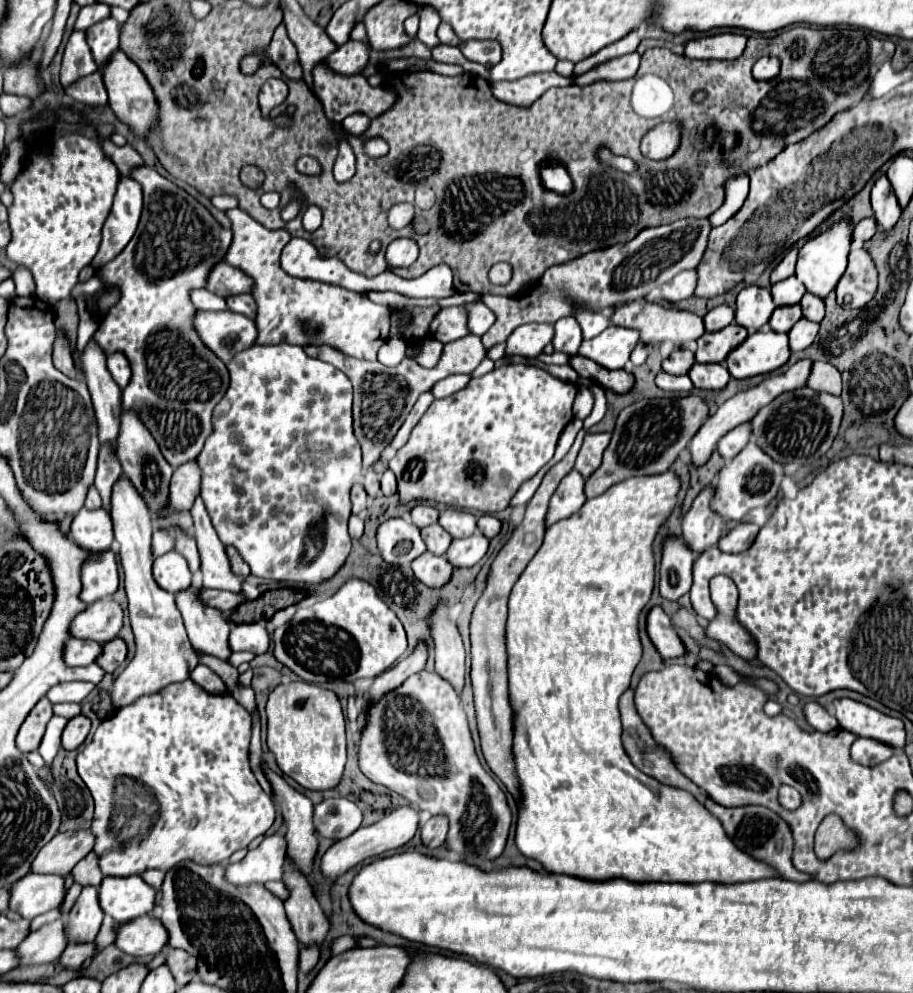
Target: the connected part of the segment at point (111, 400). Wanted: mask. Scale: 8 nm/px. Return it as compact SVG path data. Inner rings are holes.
M90 339L86 345L82 359L82 367L86 373L86 383L92 395L94 411L96 411L96 423L98 423L98 439L100 445L108 443L112 451L116 451L118 445L118 415L122 415L120 409L120 387L114 383L106 369L106 355L102 349Z

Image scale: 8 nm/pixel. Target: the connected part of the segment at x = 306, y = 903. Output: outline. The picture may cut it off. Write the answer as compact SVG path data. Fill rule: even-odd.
M286 859L286 865L284 865L284 883L290 889L290 899L284 903L286 915L298 943L304 947L310 947L310 945L320 947L330 931L330 921L324 915L322 907L318 905L316 897L312 895L310 885L294 869L290 859Z

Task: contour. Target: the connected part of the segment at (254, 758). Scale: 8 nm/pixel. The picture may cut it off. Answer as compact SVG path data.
M258 710L254 711L251 714L252 717L252 737L250 740L250 767L252 771L254 771L254 775L256 775L256 779L258 779L258 783L262 785L262 789L274 799L274 795L272 795L272 787L270 787L270 781L266 779L266 773L262 770L262 745L260 739L260 716Z

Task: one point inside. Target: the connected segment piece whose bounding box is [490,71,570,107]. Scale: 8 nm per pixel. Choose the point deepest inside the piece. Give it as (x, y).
(521, 93)

